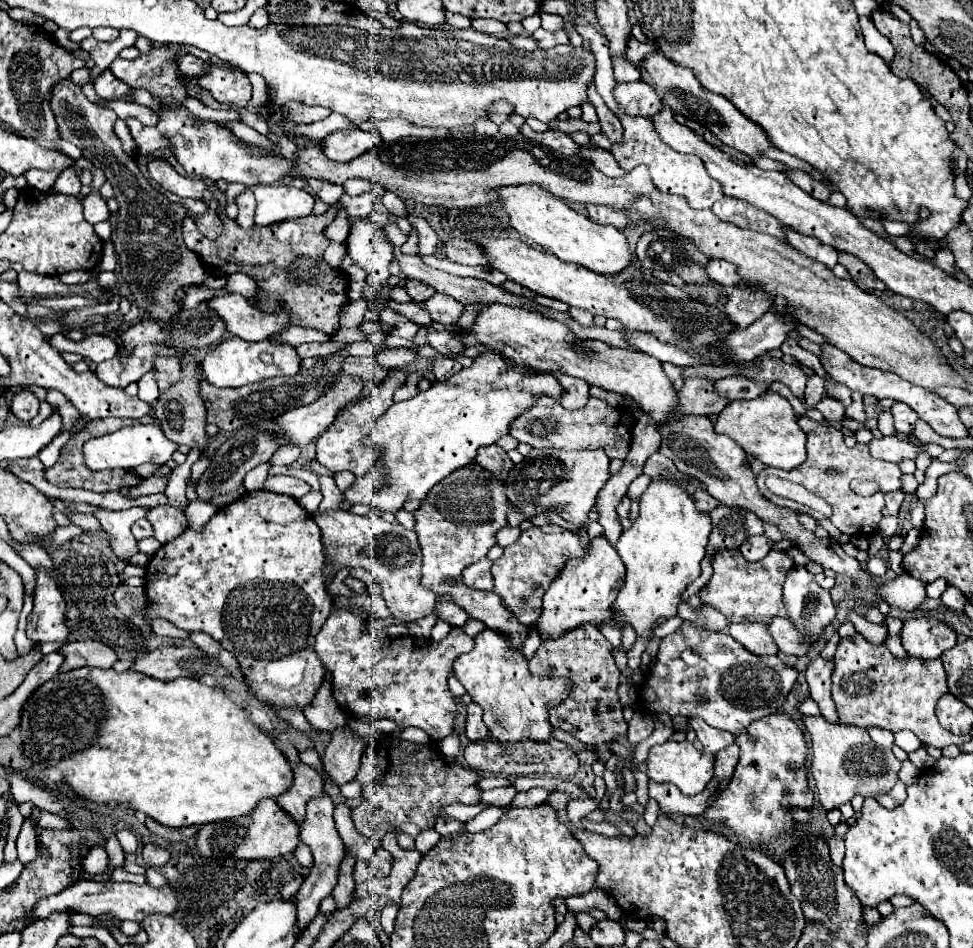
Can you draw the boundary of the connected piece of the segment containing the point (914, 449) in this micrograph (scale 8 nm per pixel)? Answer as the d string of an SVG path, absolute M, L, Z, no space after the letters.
M885 436L885 438L879 438L879 440L873 440L869 444L869 452L875 454L877 458L881 460L887 460L887 462L895 462L899 464L901 460L909 458L909 460L915 460L917 454L929 454L933 458L937 458L945 448L939 446L939 444L921 444L921 446L913 446L909 442L903 442L895 436Z

